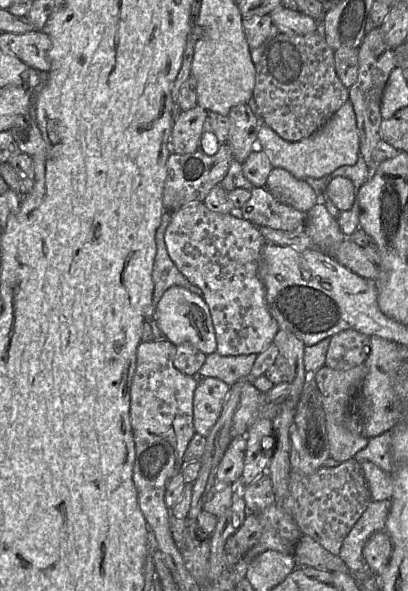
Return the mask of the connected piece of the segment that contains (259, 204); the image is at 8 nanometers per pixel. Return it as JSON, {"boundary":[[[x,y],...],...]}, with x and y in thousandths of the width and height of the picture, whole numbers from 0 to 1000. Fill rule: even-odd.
{"boundary":[[[620,316],[613,325],[615,332],[603,345],[591,354],[578,354],[591,360],[596,371],[613,374],[627,384],[659,384],[672,389],[748,387],[750,360],[679,340],[652,316]]]}

